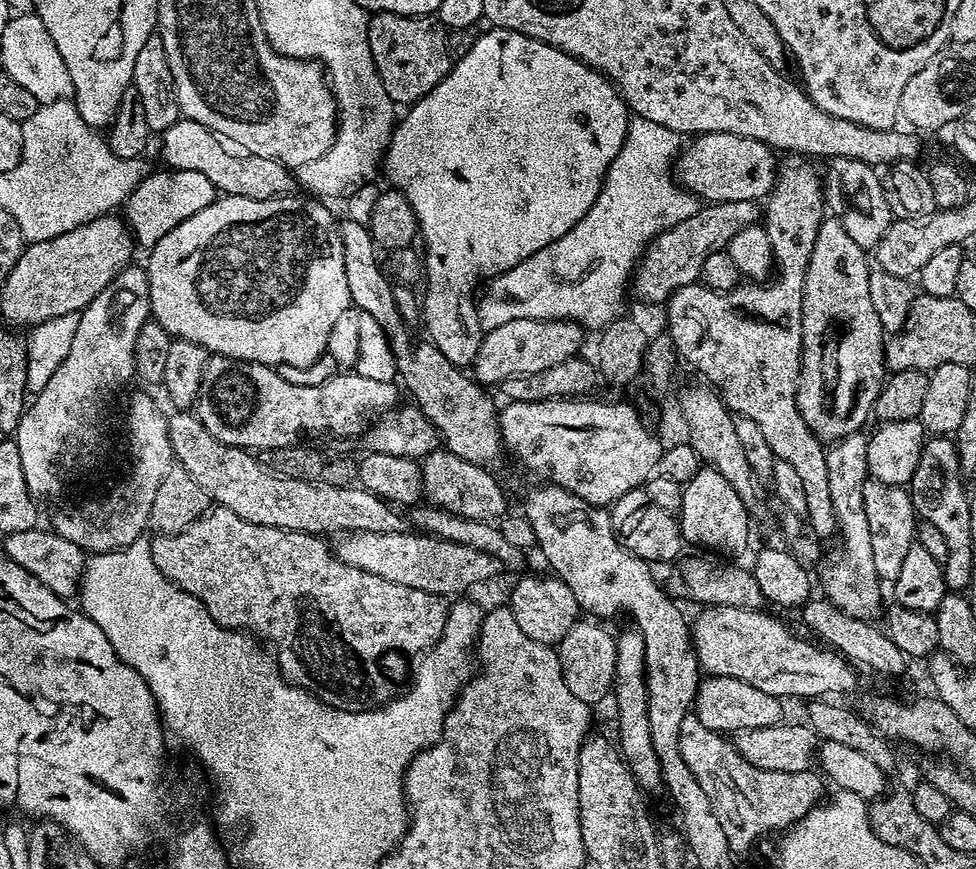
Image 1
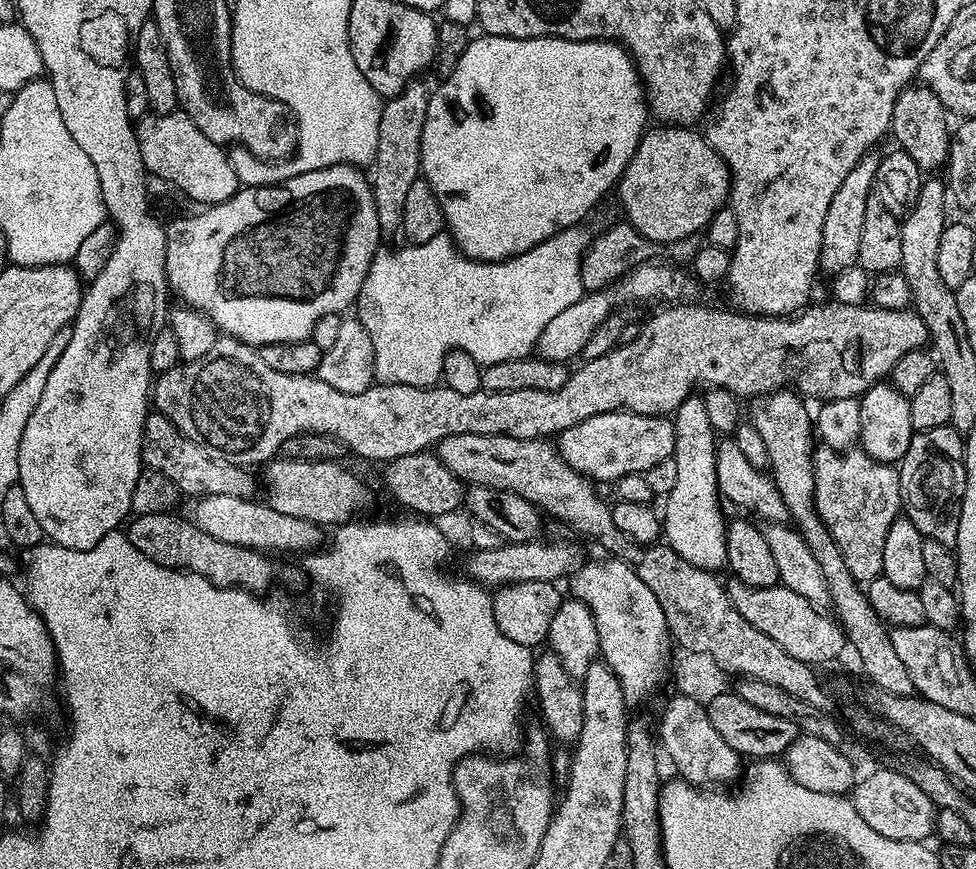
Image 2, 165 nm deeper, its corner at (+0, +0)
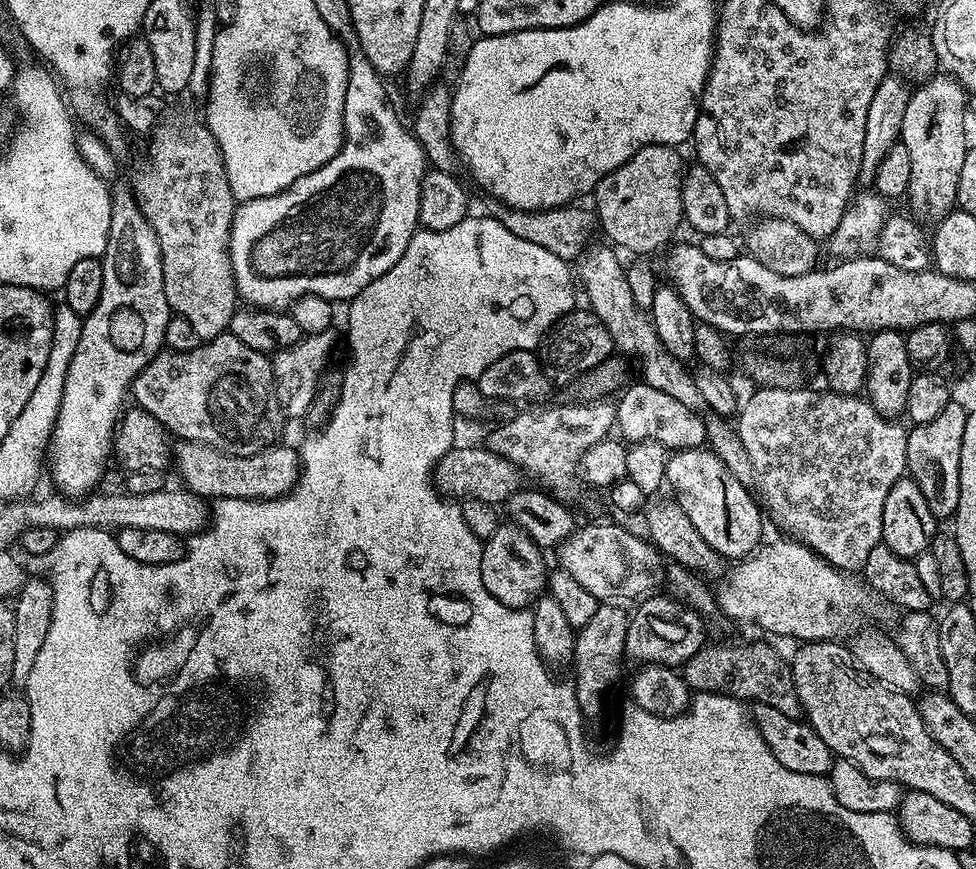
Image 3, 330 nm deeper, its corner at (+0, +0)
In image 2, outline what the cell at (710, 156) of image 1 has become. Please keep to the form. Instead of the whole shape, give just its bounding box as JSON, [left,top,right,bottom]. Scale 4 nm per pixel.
[618,126,730,246]

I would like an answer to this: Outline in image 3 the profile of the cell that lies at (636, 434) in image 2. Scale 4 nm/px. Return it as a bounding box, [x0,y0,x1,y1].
[616,382,705,450]

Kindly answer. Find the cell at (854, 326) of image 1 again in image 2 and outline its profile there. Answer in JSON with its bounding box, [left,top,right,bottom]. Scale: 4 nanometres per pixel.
[820,154,879,274]

